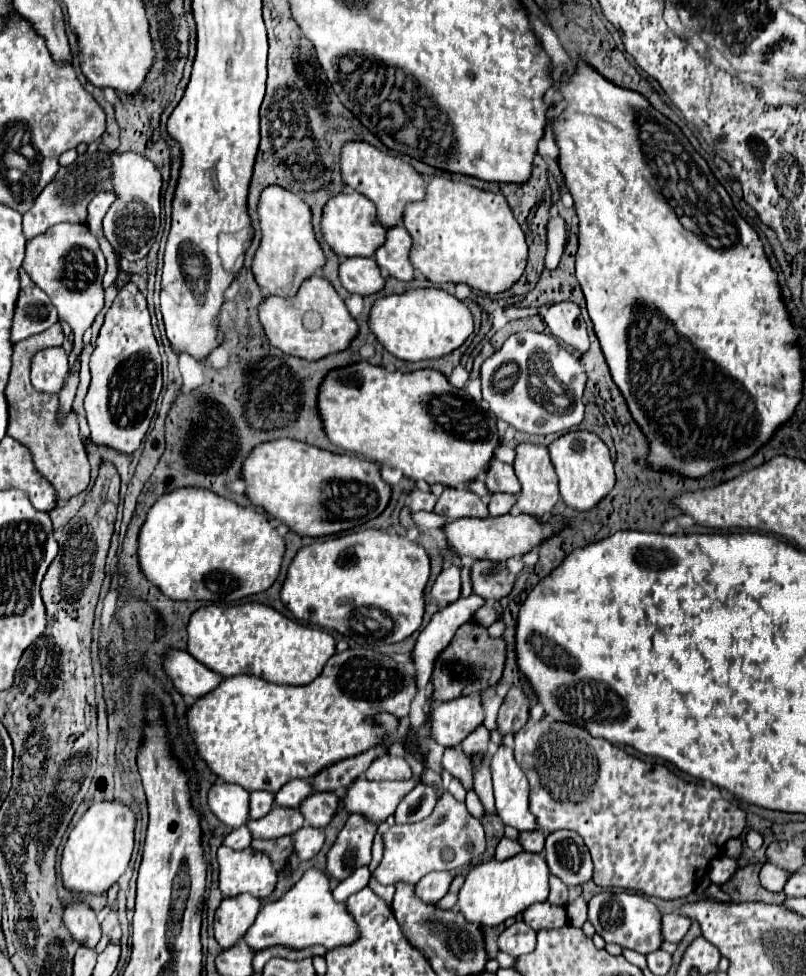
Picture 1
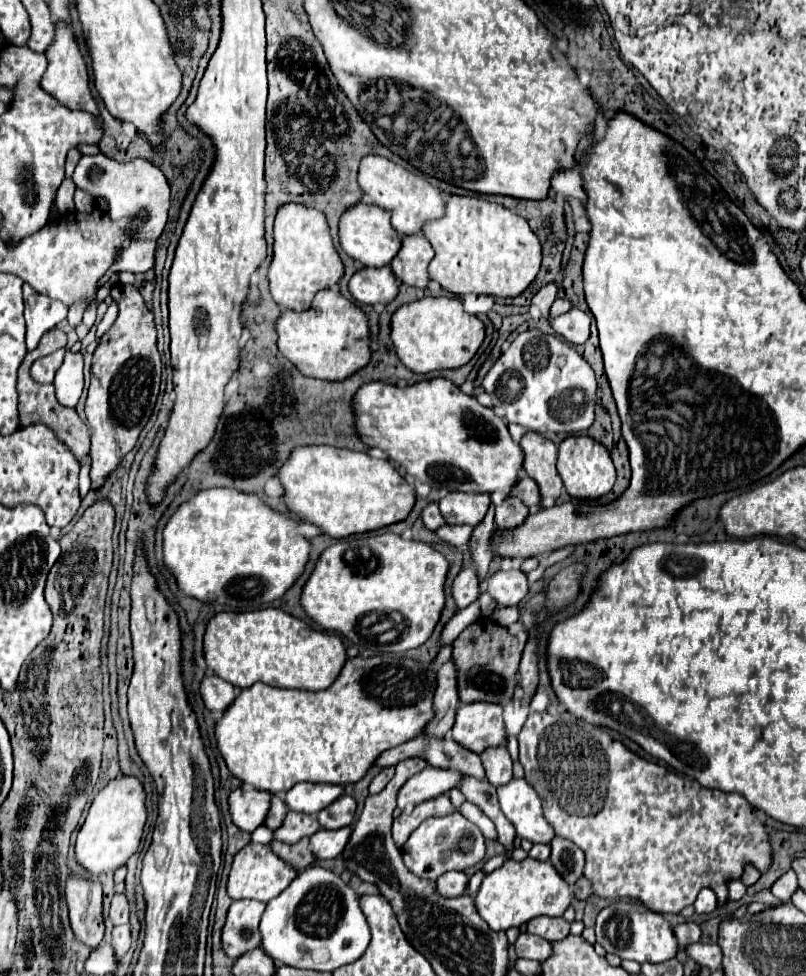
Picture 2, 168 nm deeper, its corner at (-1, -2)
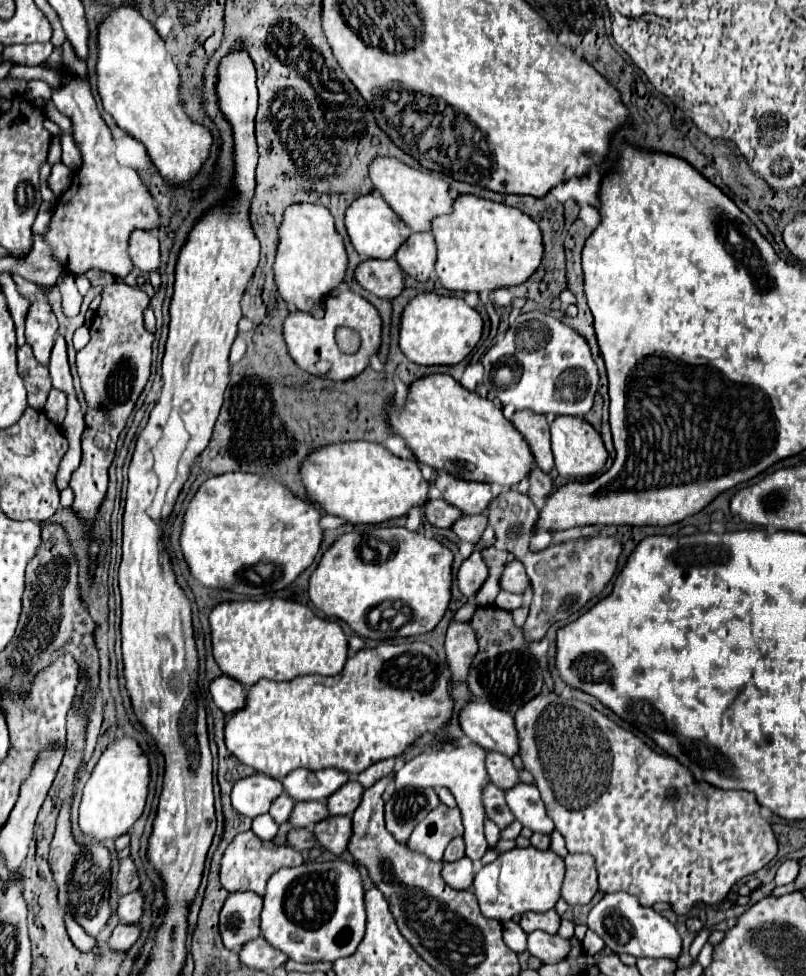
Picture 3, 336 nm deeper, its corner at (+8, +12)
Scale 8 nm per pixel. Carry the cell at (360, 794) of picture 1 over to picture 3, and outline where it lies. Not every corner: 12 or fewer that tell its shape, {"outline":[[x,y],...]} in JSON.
{"outline":[[475,744],[423,752],[395,786],[445,786],[463,818],[465,856],[481,860],[489,782]]}

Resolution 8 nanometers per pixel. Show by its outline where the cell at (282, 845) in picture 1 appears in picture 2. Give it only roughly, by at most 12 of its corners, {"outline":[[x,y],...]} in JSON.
{"outline":[[308,838],[296,844],[272,842],[272,852],[296,870],[308,868],[314,856]]}

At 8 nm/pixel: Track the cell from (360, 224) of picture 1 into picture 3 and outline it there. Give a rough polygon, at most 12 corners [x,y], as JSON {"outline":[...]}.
{"outline":[[377,190],[347,208],[365,260],[393,258],[411,228]]}

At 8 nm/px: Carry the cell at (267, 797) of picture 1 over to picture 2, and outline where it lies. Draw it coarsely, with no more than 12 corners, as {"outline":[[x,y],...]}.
{"outline":[[272,794],[264,826],[276,830],[286,814],[286,804]]}

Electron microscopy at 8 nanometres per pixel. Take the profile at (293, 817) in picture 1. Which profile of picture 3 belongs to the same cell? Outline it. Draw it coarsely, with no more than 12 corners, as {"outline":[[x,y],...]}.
{"outline":[[297,802],[289,824],[311,828],[325,818],[325,802]]}

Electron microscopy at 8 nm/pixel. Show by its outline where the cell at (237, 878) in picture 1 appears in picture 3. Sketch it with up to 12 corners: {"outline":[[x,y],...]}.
{"outline":[[251,830],[221,860],[227,892],[265,894],[267,880],[303,856]]}

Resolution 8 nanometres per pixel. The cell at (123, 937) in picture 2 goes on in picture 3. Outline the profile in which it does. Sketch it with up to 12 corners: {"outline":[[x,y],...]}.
{"outline":[[135,890],[119,898],[117,914],[123,924],[143,916],[145,896]]}

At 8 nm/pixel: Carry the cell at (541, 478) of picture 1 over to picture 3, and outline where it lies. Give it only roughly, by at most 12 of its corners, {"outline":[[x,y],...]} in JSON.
{"outline":[[519,410],[511,422],[529,442],[537,466],[553,468],[547,416]]}

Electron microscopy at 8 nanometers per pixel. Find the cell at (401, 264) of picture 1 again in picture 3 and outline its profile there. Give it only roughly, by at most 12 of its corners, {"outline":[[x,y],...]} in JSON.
{"outline":[[431,232],[413,234],[395,260],[419,282],[435,270]]}

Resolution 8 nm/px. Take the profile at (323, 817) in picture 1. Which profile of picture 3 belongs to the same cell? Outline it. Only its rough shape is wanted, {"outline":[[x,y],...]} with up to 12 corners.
{"outline":[[349,780],[331,800],[329,814],[353,814],[361,804],[363,786]]}

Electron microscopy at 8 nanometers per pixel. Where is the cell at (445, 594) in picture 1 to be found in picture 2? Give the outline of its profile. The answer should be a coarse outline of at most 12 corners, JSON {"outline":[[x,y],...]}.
{"outline":[[462,568],[452,582],[458,608],[466,608],[480,594],[474,568]]}

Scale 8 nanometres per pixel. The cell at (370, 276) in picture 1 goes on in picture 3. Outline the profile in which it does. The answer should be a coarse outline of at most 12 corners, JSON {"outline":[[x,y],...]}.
{"outline":[[367,260],[357,266],[361,288],[393,300],[405,288],[399,264]]}

